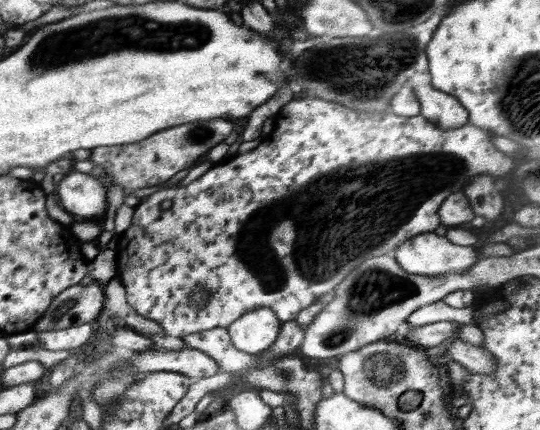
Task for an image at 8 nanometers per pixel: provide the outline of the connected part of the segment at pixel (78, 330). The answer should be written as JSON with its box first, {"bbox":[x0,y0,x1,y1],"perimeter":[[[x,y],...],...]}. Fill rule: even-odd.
{"bbox":[36,322,95,351],"perimeter":[[[92,322],[78,323],[67,329],[36,332],[36,339],[39,346],[49,351],[75,350],[87,343],[95,328]]]}

